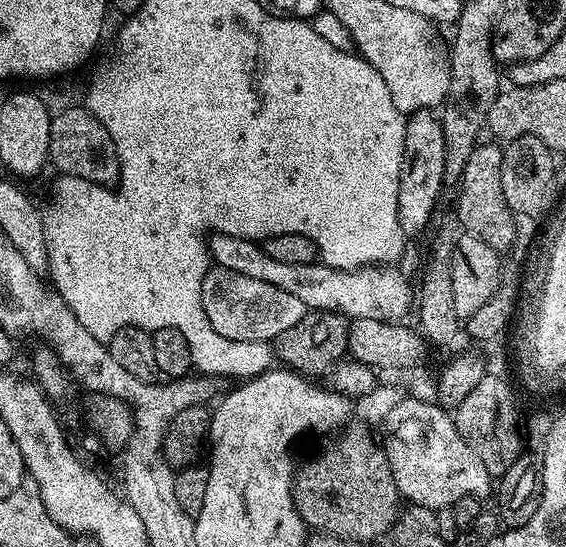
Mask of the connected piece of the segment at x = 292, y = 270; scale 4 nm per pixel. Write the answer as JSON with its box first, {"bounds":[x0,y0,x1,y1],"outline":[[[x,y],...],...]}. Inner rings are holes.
{"bounds":[207,233,414,323],"outline":[[[213,233],[207,239],[211,261],[219,269],[242,272],[254,280],[266,280],[290,296],[298,296],[308,310],[333,310],[349,320],[369,318],[383,322],[399,323],[414,310],[414,286],[402,271],[388,264],[361,266],[359,270],[335,270],[316,262],[308,264],[284,264],[267,255],[263,247],[251,238],[239,238],[229,234]]]}

